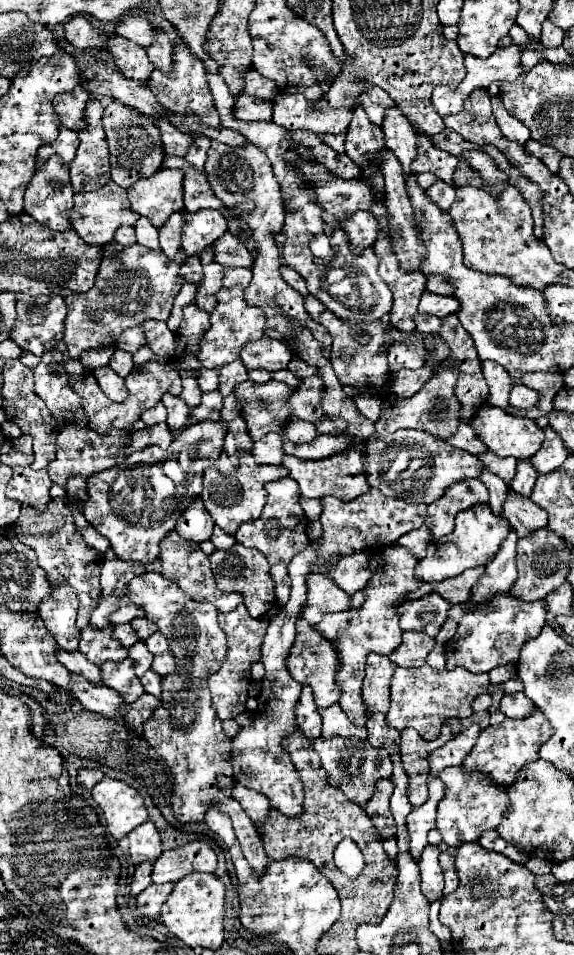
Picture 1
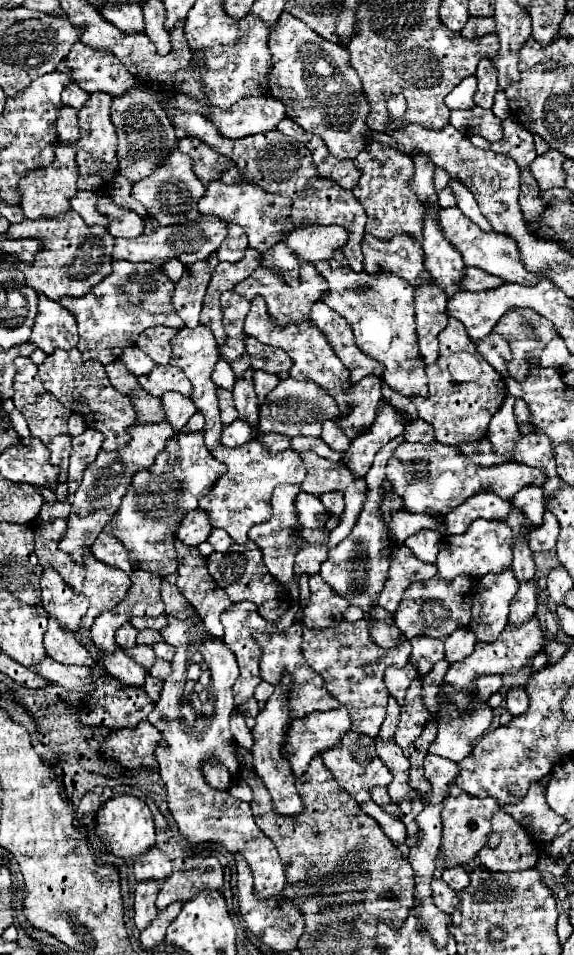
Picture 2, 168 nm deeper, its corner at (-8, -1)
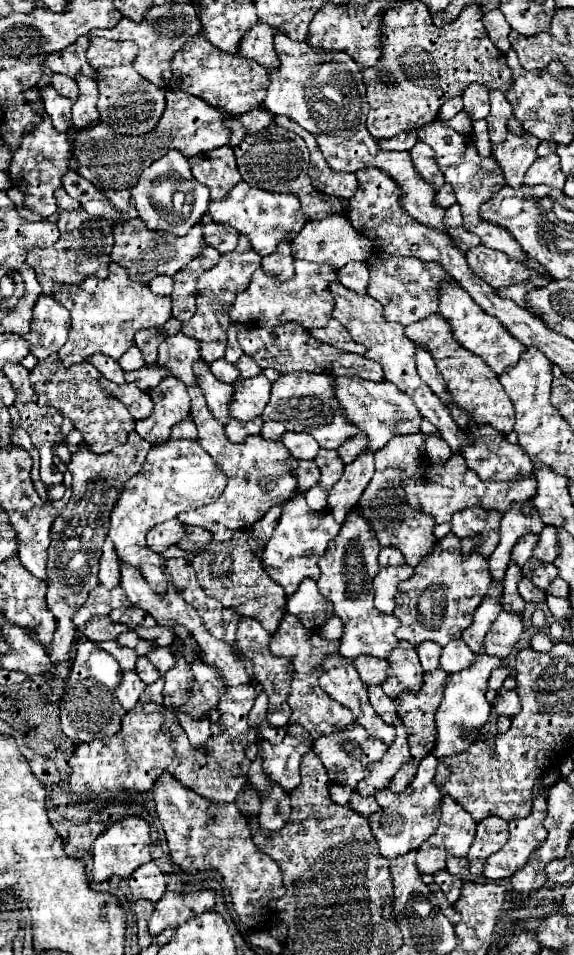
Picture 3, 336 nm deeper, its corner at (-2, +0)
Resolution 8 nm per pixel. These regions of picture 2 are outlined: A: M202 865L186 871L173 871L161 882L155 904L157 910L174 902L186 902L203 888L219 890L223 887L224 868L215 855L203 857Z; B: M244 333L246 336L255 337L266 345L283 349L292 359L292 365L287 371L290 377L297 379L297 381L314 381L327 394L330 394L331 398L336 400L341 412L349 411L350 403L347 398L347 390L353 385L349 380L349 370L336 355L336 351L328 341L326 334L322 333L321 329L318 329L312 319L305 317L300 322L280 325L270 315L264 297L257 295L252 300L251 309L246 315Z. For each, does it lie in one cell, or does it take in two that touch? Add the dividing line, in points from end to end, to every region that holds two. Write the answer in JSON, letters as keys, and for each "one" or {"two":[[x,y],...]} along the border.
{"A":"one","B":"one"}

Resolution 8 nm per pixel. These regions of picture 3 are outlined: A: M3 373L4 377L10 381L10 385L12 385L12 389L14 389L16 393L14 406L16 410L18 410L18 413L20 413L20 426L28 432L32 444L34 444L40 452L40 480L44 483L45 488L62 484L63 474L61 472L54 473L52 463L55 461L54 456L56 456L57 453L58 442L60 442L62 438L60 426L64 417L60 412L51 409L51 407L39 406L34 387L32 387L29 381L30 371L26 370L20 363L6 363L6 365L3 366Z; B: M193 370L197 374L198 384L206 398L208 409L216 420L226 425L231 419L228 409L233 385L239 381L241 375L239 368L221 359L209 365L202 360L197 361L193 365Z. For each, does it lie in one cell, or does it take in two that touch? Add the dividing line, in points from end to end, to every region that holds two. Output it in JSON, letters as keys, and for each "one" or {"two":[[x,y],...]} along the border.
{"A":"one","B":{"two":[[209,365],[210,371],[218,379],[232,385]]}}

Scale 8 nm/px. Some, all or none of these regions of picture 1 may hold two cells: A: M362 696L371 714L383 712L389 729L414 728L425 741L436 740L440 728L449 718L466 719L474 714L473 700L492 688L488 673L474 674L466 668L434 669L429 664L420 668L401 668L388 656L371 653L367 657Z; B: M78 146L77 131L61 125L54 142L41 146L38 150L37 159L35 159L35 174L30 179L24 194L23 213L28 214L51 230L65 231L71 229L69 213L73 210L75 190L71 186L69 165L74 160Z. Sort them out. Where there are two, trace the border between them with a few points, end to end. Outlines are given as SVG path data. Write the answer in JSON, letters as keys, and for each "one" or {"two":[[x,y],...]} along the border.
{"A":{"two":[[398,667],[391,676],[390,703],[386,714]]},"B":{"two":[[68,165],[64,164],[58,156],[51,156],[36,168]]}}

